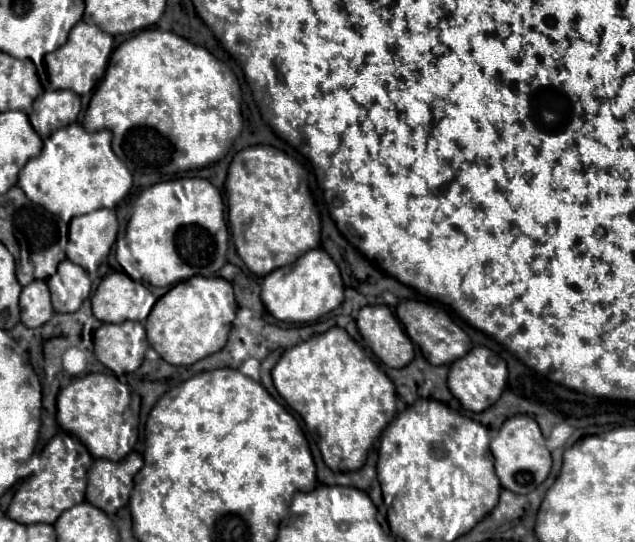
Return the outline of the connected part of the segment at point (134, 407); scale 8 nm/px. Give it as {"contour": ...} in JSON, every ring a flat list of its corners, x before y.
{"contour":[[88,373,78,379,72,379,57,396,57,422,60,427,78,437,90,451,92,457,102,457,118,461,128,455,138,440,138,413,140,397,120,383,114,375,106,373]]}

